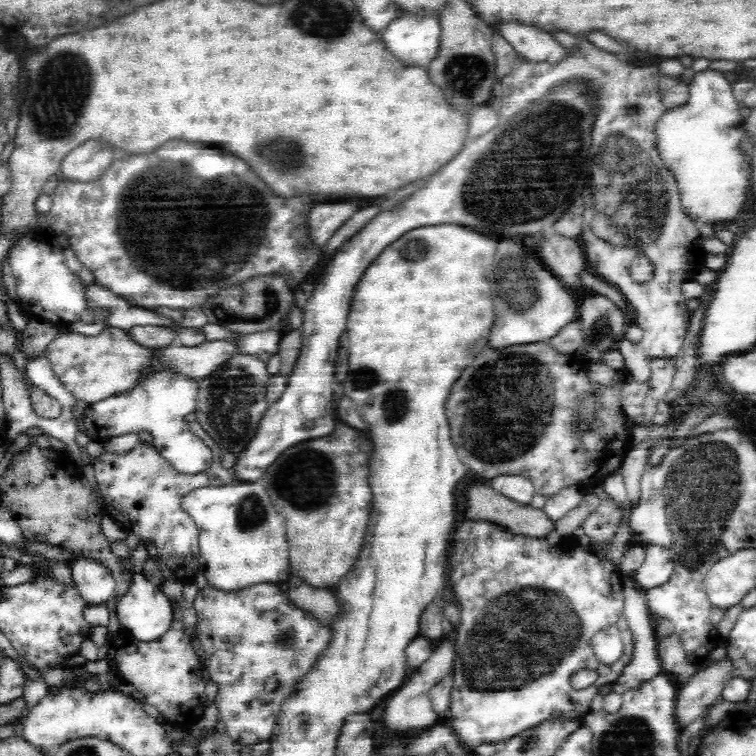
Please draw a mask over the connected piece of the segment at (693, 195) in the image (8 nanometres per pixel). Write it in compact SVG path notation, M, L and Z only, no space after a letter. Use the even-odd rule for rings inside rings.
M704 70L698 72L689 86L689 97L682 106L671 108L662 113L655 123L655 140L660 160L666 170L676 178L680 204L688 218L695 224L732 221L744 204L744 195L749 190L748 168L743 164L739 153L739 141L743 137L745 122L741 118L740 103L734 99L732 86L726 82L722 72Z

